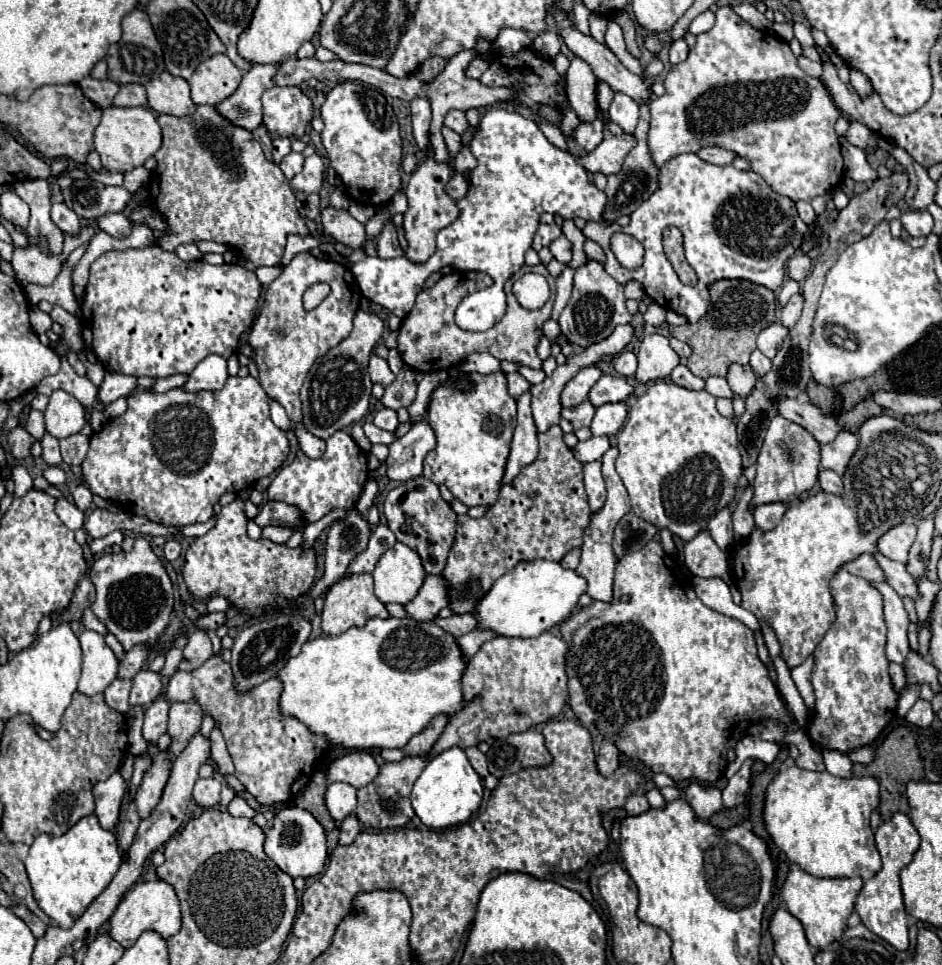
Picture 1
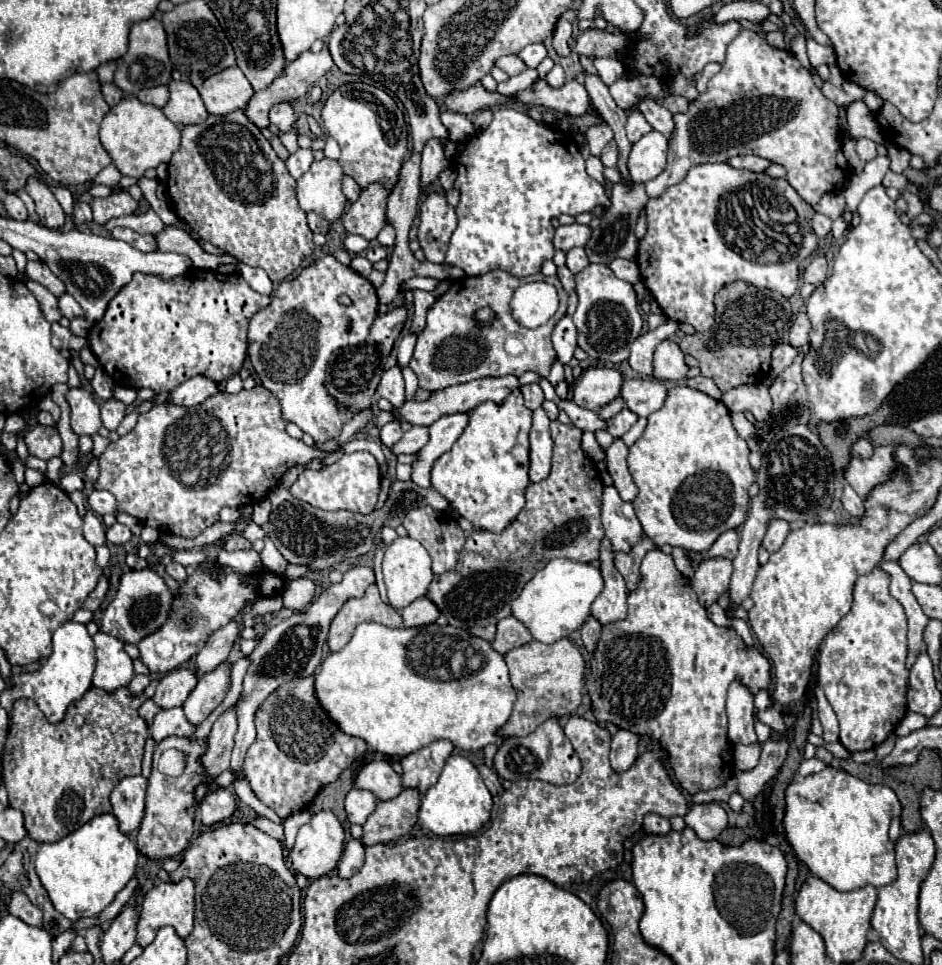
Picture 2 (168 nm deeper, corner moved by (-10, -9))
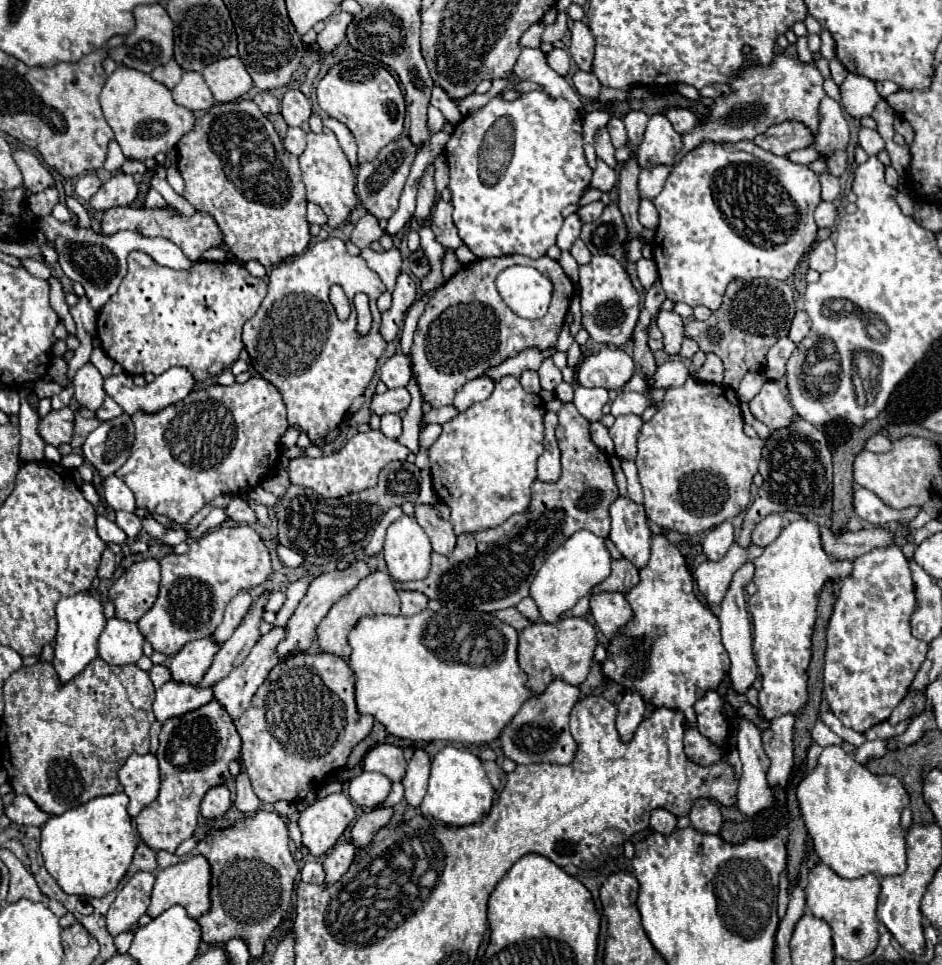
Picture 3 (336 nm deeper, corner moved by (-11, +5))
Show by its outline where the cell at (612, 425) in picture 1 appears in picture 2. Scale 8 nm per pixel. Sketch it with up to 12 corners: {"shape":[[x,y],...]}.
{"shape":[[632,410],[618,412],[606,430],[620,438],[638,420]]}

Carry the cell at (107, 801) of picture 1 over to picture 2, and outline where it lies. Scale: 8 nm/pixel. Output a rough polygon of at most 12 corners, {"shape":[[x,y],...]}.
{"shape":[[126,776],[110,794],[124,834],[144,818],[144,776]]}

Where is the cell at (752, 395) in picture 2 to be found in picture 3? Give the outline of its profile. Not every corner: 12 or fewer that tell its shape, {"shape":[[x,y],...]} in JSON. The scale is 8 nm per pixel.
{"shape":[[775,380],[749,402],[757,420],[785,428],[795,410]]}

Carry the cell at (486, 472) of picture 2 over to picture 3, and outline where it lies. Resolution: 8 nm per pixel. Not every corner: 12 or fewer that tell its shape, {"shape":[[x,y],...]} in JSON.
{"shape":[[519,378],[431,446],[455,534],[525,512],[545,404]]}

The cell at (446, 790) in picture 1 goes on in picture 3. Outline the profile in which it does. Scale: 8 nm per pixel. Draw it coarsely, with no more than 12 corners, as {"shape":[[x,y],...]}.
{"shape":[[455,746],[431,762],[419,808],[447,826],[475,824],[493,786],[479,756]]}

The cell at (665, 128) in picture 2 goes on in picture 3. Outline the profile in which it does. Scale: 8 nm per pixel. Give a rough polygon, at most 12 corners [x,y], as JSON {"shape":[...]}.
{"shape":[[667,106],[665,118],[679,134],[693,130],[695,116],[685,108]]}

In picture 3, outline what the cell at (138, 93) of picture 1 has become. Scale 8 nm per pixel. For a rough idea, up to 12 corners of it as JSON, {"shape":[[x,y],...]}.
{"shape":[[175,60],[155,68],[151,78],[173,90],[183,70]]}

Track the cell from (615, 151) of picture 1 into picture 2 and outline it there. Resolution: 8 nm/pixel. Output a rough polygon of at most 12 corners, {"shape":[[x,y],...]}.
{"shape":[[656,130],[630,152],[632,182],[648,182],[666,168],[668,138]]}

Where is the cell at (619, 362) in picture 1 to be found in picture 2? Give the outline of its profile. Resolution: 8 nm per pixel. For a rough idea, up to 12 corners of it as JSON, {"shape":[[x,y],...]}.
{"shape":[[678,322],[640,334],[630,348],[632,370],[650,376],[658,342],[674,336]]}

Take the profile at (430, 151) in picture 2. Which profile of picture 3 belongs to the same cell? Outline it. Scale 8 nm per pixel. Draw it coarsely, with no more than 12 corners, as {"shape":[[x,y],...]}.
{"shape":[[433,164],[419,182],[415,218],[425,222],[435,204]]}

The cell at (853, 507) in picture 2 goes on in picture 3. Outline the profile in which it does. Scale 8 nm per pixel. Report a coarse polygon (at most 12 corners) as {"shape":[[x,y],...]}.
{"shape":[[853,486],[853,508],[875,526],[909,522],[921,512],[915,506],[889,508],[873,492]]}

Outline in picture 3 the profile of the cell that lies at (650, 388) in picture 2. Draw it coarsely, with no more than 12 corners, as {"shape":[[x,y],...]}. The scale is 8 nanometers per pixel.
{"shape":[[669,360],[653,372],[651,388],[683,384],[689,370],[679,360]]}

